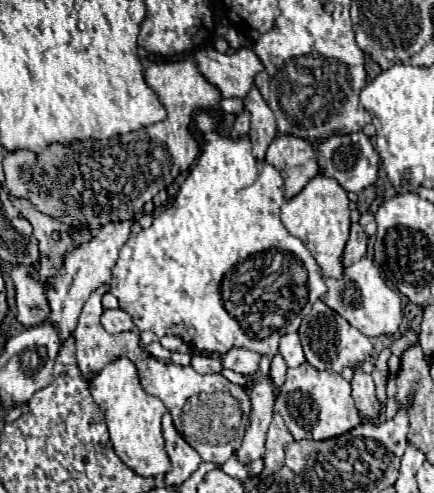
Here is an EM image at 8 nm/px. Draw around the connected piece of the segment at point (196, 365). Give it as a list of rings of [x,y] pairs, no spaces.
[[[193,355],[191,357],[191,367],[197,373],[219,373],[223,369],[215,355]]]

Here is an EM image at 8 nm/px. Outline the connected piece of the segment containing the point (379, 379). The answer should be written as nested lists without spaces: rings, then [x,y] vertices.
[[[385,347],[379,357],[375,359],[375,369],[373,369],[373,379],[375,379],[375,387],[377,387],[377,399],[385,405],[387,395],[385,395],[385,383],[387,383],[387,375],[389,375],[389,367],[387,367],[387,359],[389,359],[391,351],[389,347]]]

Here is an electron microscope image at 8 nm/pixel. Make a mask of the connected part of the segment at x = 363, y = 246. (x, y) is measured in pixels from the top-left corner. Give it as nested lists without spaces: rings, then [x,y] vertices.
[[[351,223],[351,233],[349,233],[349,241],[345,245],[341,263],[345,267],[349,267],[357,259],[361,259],[365,255],[365,251],[367,251],[367,235],[359,223]]]

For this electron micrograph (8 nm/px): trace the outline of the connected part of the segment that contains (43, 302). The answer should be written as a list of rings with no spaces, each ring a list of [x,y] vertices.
[[[13,267],[11,279],[17,291],[17,321],[25,327],[33,327],[47,321],[49,303],[43,285],[33,279],[33,267]]]

